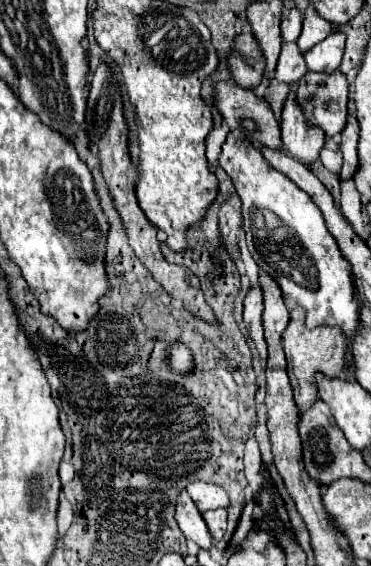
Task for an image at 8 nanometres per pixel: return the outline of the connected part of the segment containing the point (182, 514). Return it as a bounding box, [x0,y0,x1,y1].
[174,490,212,550]

